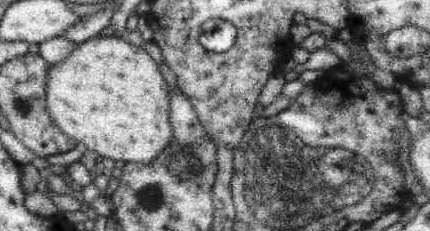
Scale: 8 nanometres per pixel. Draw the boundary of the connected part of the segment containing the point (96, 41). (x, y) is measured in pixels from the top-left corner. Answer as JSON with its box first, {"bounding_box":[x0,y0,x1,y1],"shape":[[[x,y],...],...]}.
{"bounding_box":[46,36,174,165],"shape":[[[96,36],[92,39],[84,41],[83,43],[76,44],[76,48],[70,51],[70,56],[67,56],[59,63],[52,64],[49,68],[47,81],[46,81],[46,110],[51,116],[53,123],[61,131],[72,137],[78,142],[84,143],[87,149],[91,151],[97,151],[101,157],[107,159],[113,159],[114,161],[124,161],[127,163],[147,165],[151,163],[151,160],[170,142],[170,139],[174,137],[172,132],[172,125],[169,121],[169,85],[171,84],[171,78],[168,73],[162,69],[161,65],[155,62],[147,51],[144,45],[137,46],[131,44],[126,37],[101,37]]]}

